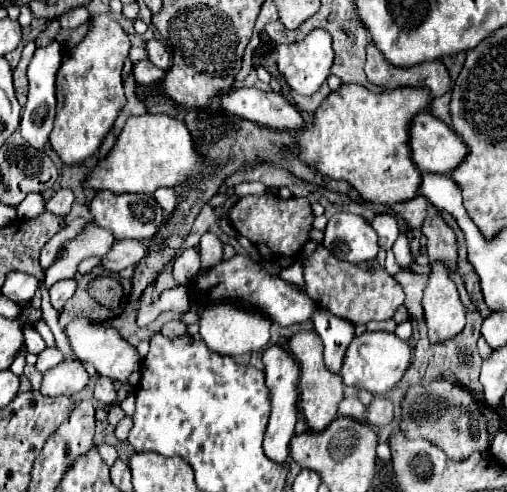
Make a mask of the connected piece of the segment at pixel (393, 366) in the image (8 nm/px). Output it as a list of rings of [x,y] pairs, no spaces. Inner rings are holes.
[[[364,332],[362,336],[356,336],[352,340],[352,344],[348,346],[340,374],[342,374],[346,386],[368,390],[374,396],[388,394],[404,378],[406,370],[410,368],[410,358],[412,358],[412,348],[408,346],[408,342],[400,340],[396,334]]]

